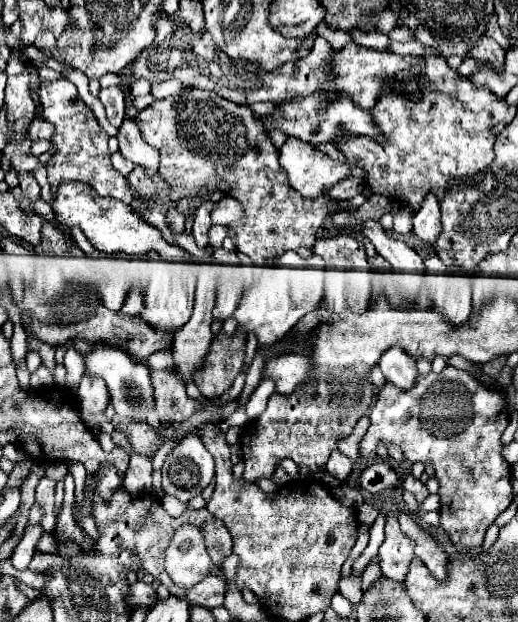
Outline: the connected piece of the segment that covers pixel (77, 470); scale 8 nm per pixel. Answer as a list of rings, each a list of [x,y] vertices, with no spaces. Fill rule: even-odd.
[[[74,463],[74,465],[70,465],[68,469],[70,469],[72,477],[74,477],[76,503],[80,505],[84,499],[84,481],[86,481],[86,469],[84,469],[84,465],[82,465],[82,463]]]

